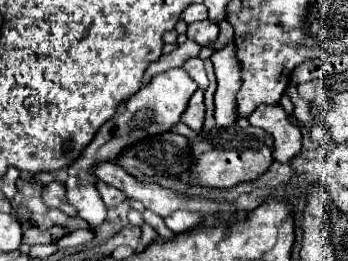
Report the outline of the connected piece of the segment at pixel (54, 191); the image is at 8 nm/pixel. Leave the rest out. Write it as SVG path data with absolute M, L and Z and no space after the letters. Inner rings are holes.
M60 181L44 185L44 201L50 207L58 207L58 209L66 213L69 217L78 217L78 211L68 205L68 201L66 201L66 189Z

